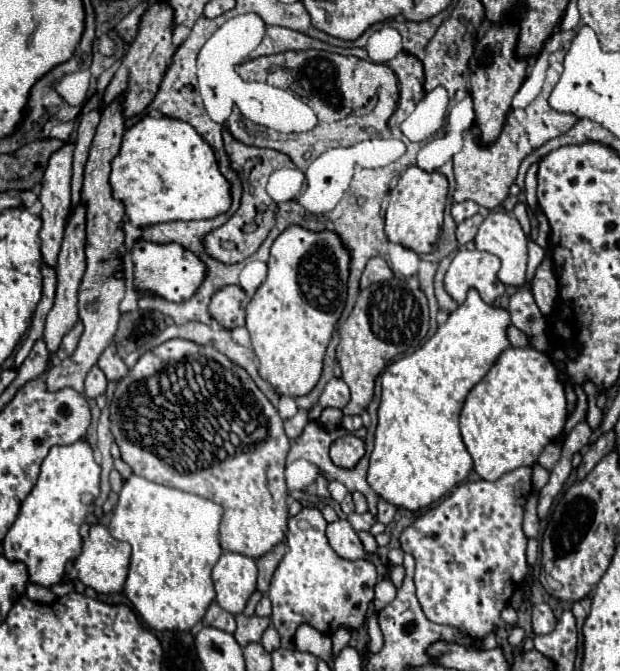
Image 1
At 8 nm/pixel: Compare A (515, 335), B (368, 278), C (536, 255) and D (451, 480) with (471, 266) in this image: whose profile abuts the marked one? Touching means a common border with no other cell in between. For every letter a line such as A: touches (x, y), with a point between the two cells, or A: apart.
A: apart
B: apart
C: apart
D: touches (480, 297)

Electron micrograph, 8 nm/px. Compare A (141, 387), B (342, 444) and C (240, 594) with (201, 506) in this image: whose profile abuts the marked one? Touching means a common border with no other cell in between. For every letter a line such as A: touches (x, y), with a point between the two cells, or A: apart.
A: touches (191, 493)
B: apart
C: touches (212, 578)

